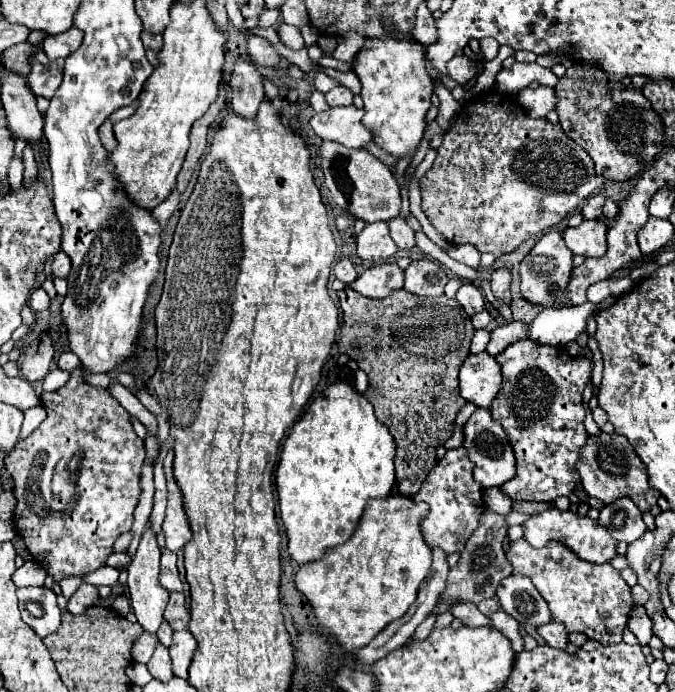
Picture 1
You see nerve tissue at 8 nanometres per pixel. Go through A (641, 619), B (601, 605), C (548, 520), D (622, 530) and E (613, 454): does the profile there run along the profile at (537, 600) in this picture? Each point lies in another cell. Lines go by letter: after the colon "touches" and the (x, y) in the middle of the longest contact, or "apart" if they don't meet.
A: apart
B: touches (537, 590)
C: apart
D: apart
E: apart

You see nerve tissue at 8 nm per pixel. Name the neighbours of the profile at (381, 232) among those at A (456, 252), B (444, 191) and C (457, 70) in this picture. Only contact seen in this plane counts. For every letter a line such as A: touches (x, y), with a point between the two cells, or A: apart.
A: apart
B: apart
C: apart

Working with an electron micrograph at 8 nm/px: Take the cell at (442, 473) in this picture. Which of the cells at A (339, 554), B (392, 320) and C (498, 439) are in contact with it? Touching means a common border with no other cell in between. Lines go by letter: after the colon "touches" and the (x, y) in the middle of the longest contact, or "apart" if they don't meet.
A: touches (420, 521)
B: touches (425, 477)
C: touches (472, 468)

